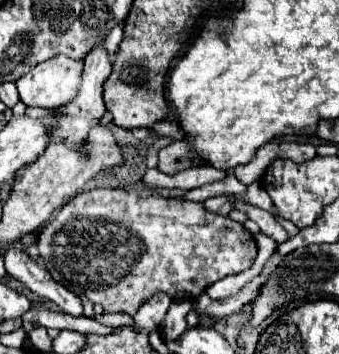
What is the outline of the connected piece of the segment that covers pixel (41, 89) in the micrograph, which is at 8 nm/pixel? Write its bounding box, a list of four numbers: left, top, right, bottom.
[16,56,82,108]

